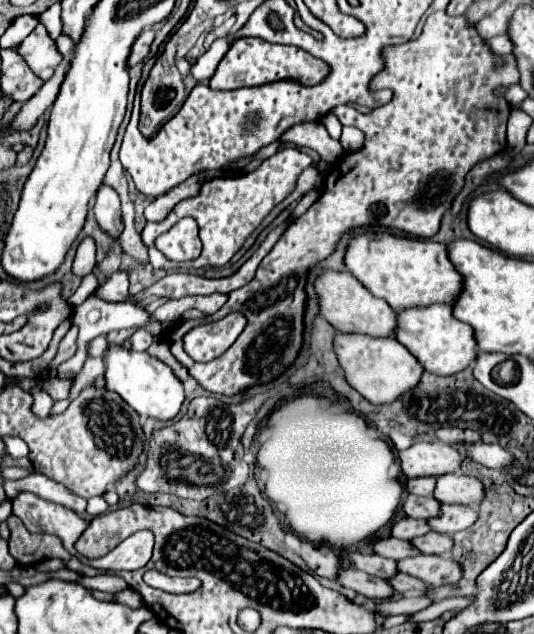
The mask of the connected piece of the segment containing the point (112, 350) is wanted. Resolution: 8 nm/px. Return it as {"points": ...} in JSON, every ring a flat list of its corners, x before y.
{"points":[[108,344,104,352,106,388,118,392,138,414,158,420,172,420,184,402,184,386,162,360,148,352,136,352,122,344]]}

